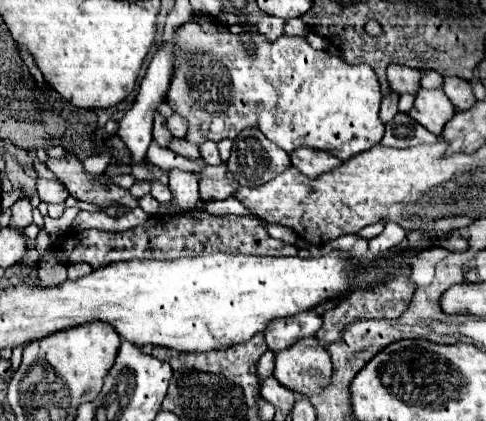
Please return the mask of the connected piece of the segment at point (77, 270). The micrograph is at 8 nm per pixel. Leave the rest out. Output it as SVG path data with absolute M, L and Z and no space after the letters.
M70 264L68 266L68 280L78 280L78 278L84 278L92 272L94 268L90 264Z

